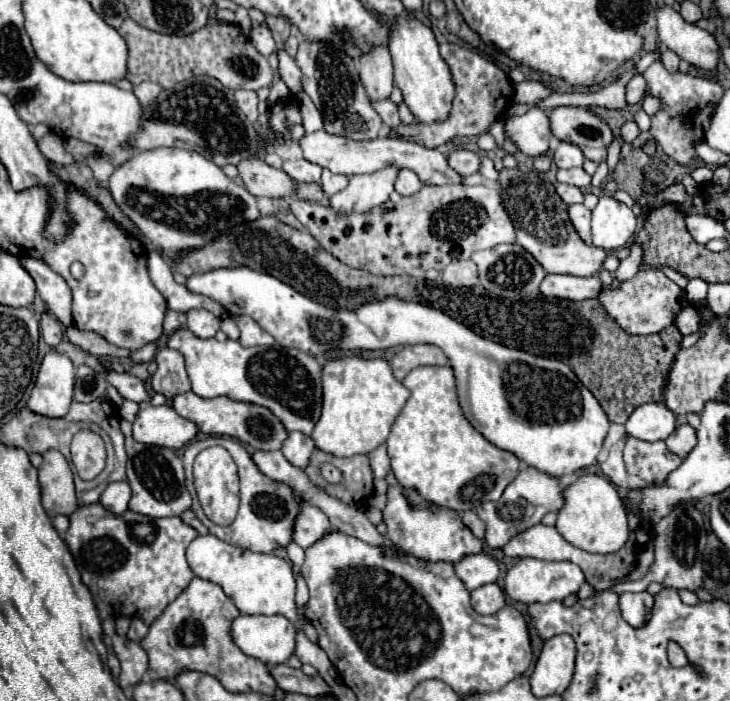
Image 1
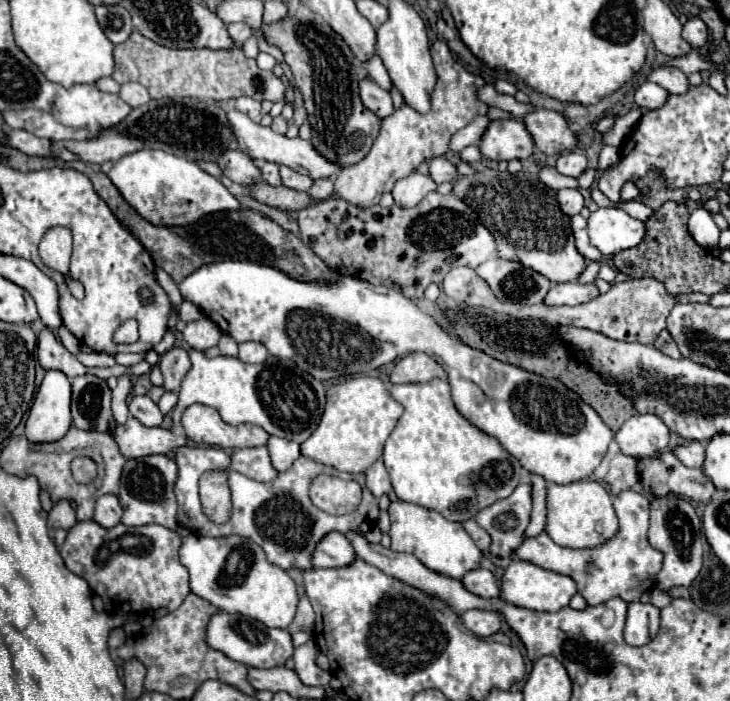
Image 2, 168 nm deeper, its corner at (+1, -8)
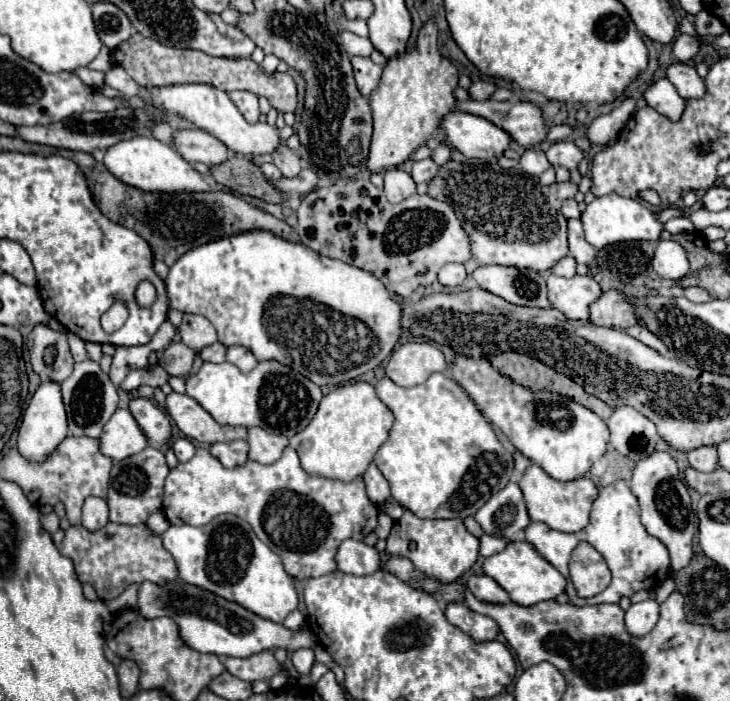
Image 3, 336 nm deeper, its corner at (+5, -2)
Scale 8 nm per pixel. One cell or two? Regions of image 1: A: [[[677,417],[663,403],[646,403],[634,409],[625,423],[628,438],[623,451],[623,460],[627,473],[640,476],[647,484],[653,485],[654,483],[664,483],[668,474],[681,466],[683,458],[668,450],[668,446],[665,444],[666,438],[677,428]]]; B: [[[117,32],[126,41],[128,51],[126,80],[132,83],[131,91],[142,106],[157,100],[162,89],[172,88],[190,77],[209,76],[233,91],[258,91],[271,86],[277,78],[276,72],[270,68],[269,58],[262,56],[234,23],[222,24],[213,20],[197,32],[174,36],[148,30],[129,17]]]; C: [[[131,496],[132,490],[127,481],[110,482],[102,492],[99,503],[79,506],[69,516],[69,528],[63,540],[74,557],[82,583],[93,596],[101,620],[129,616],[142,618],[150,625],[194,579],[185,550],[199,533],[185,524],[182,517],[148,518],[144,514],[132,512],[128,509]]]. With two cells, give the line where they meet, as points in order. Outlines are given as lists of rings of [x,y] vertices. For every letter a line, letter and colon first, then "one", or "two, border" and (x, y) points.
A: two, border (628, 437), (637, 437), (646, 441), (656, 441), (658, 439), (664, 441)
B: two, border (133, 85), (140, 81), (149, 80), (163, 88)
C: two, border (98, 503), (101, 503), (114, 514), (121, 514), (127, 509)

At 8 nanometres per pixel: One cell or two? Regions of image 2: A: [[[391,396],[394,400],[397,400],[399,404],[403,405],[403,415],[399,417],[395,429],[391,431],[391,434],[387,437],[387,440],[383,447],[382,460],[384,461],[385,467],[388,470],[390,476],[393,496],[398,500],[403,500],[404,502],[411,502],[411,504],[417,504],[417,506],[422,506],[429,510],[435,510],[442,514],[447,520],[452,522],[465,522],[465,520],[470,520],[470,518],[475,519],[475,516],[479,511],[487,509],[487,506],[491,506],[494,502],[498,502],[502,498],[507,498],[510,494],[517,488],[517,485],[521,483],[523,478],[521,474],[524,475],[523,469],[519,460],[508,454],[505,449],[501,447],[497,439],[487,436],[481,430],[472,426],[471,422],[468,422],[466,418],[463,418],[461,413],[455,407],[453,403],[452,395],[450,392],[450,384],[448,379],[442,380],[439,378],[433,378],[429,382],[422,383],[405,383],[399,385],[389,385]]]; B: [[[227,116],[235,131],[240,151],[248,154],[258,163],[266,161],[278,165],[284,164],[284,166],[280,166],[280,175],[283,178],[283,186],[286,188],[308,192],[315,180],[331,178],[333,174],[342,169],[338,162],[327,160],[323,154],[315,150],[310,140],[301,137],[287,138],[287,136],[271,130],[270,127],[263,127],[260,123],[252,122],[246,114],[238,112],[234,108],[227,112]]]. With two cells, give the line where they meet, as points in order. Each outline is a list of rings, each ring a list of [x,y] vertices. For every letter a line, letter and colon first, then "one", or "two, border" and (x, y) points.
A: one
B: two, border (284, 166), (287, 165), (314, 180)

